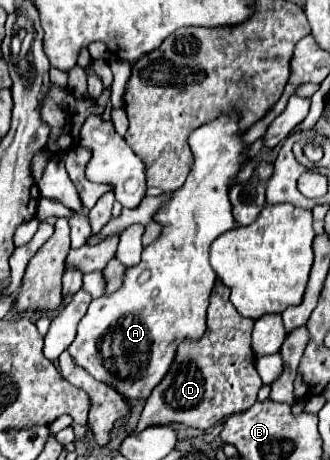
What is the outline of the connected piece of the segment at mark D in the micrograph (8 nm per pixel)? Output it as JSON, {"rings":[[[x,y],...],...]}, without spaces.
{"rings":[[[217,281],[213,287],[213,293],[211,293],[211,303],[209,303],[209,311],[207,311],[207,331],[205,331],[203,339],[185,341],[179,345],[177,357],[175,357],[171,369],[167,371],[163,381],[155,387],[155,391],[151,391],[151,395],[145,403],[143,415],[130,435],[140,433],[149,425],[165,425],[171,421],[191,425],[191,427],[197,427],[203,431],[203,429],[213,427],[222,419],[227,419],[233,413],[247,411],[257,401],[257,391],[263,385],[263,381],[259,381],[259,375],[255,373],[255,353],[251,349],[251,331],[253,331],[253,321],[237,313],[237,309],[229,301],[229,289],[221,281]]]}

